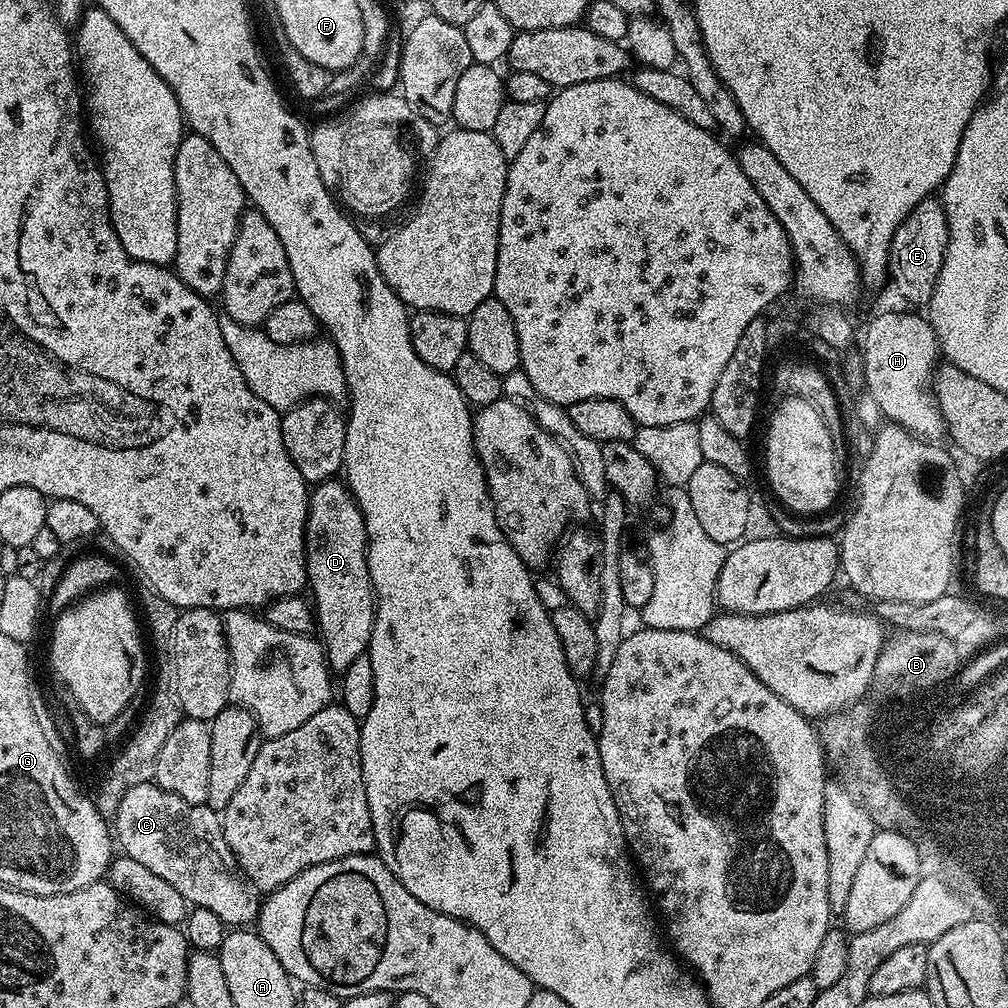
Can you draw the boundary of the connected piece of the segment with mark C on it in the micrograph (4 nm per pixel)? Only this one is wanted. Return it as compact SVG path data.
M147 780L122 794L122 806L114 818L114 836L123 855L170 882L189 905L214 910L225 926L257 923L261 897L244 879L226 842L221 817L207 804L191 804Z

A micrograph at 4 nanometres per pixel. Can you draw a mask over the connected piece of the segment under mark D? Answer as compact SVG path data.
M333 478L311 489L304 527L304 559L308 566L307 587L310 592L312 588L318 640L323 645L328 667L333 673L343 674L350 670L354 658L367 653L376 621L376 592L368 569L366 522L347 483Z

